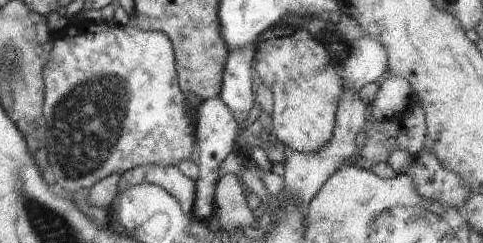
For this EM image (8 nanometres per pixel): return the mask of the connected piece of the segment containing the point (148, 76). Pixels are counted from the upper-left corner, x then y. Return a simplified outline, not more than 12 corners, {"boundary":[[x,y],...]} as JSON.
{"boundary":[[71,23],[43,68],[54,186],[189,160],[163,32]]}

